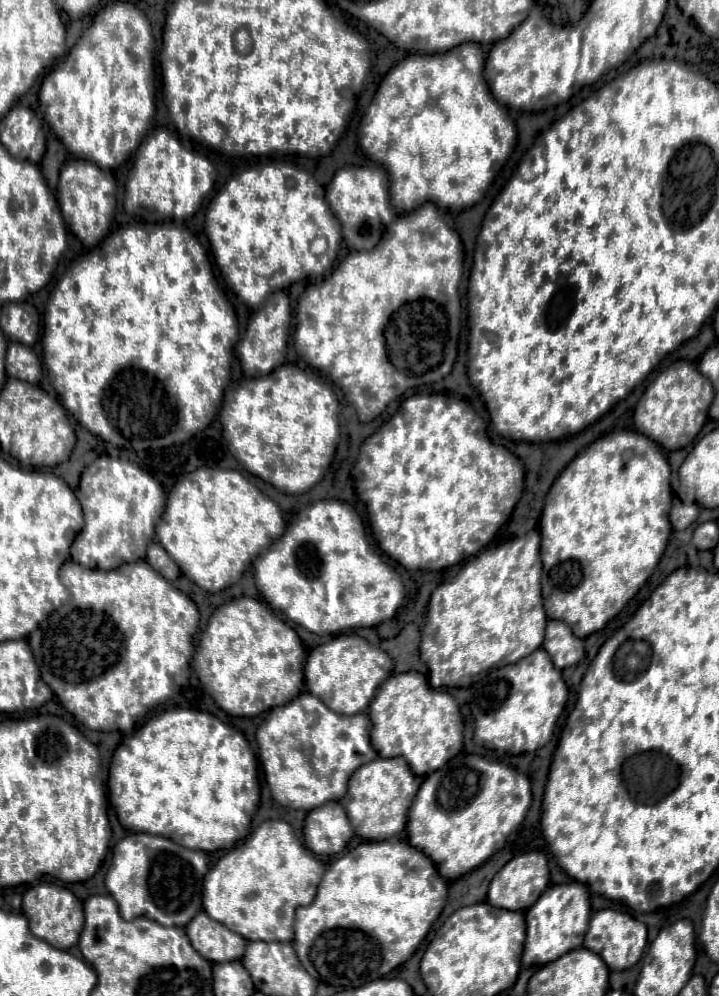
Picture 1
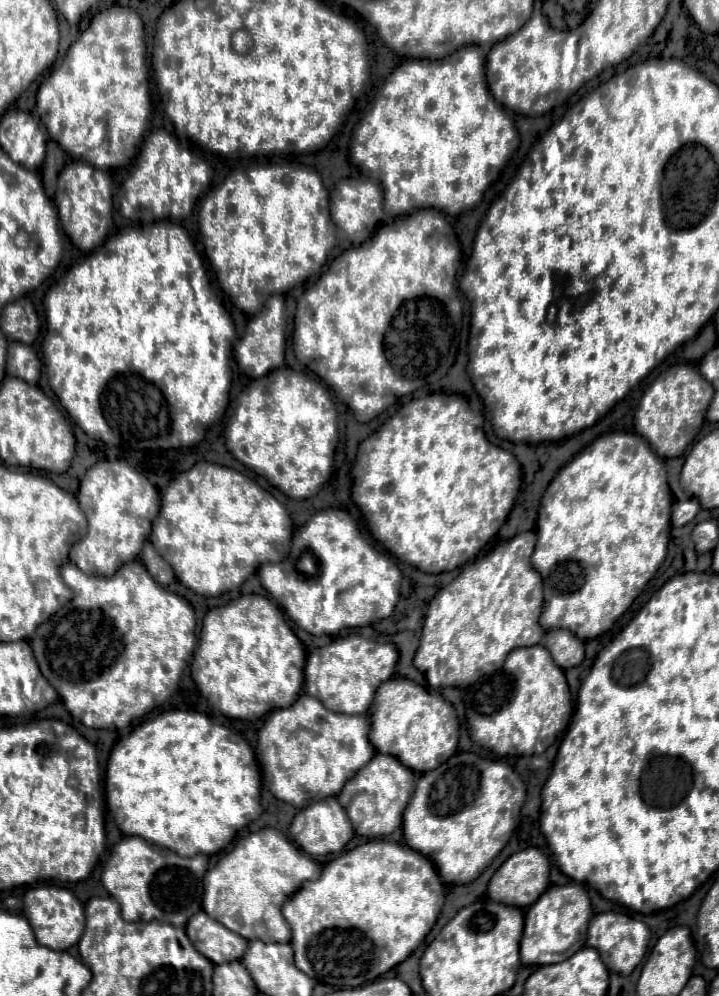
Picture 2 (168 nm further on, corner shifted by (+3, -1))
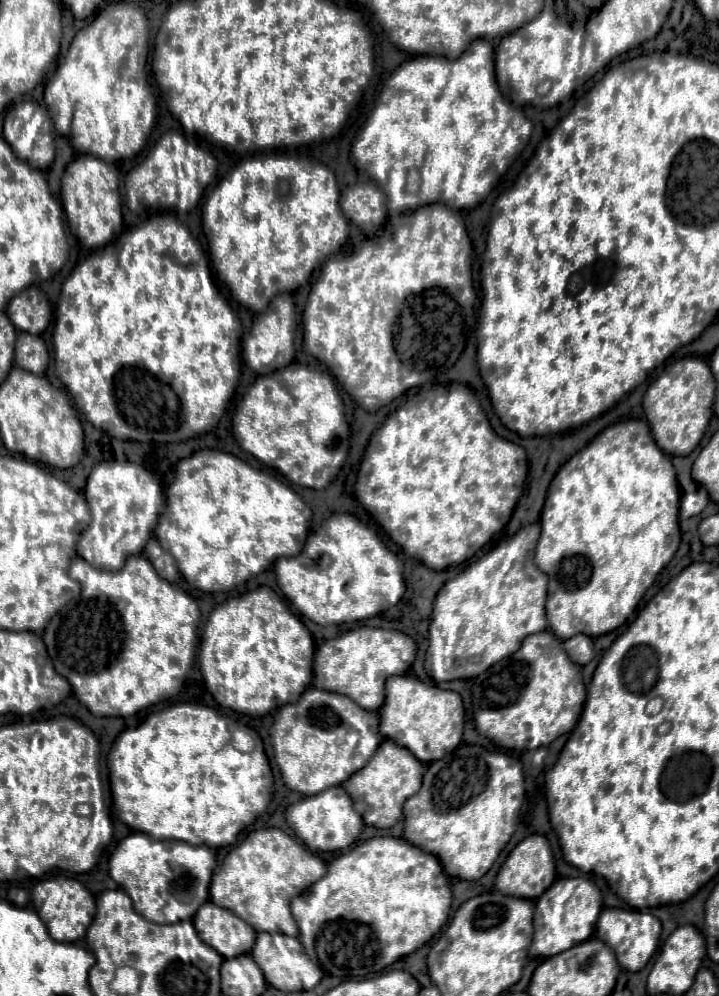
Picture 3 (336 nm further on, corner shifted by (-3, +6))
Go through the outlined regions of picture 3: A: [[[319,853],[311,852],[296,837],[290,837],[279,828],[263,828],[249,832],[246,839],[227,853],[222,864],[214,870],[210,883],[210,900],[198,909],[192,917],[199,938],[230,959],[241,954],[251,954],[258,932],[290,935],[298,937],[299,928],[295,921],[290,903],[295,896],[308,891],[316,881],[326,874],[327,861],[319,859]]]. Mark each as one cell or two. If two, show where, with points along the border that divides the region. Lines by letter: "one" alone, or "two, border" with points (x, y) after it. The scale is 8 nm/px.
A: two, border (209, 900), (224, 908), (228, 908), (247, 921), (257, 932)

